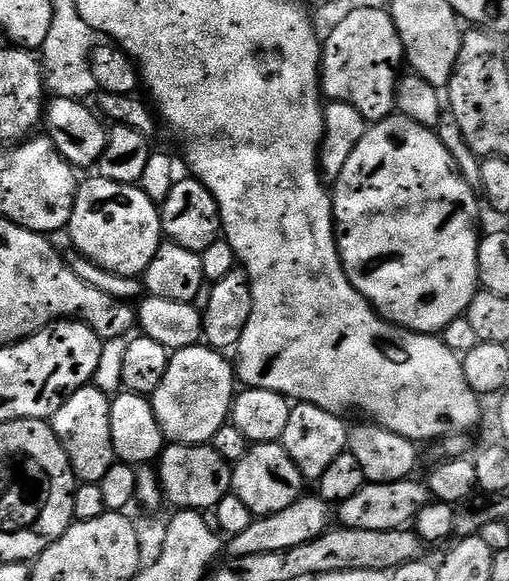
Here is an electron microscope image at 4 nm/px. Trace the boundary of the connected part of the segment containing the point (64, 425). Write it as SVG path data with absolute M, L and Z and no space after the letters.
M95 383L83 385L70 393L65 403L61 403L61 407L49 421L61 447L65 447L65 455L69 459L71 470L83 483L97 483L105 479L105 471L109 471L109 467L117 461L113 451L113 439L109 435L111 397L103 394L97 385Z

